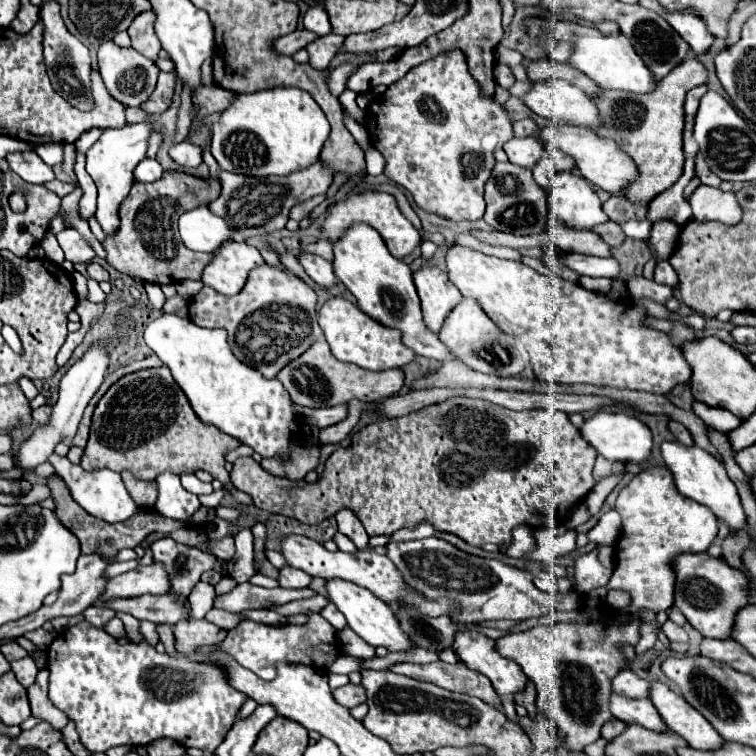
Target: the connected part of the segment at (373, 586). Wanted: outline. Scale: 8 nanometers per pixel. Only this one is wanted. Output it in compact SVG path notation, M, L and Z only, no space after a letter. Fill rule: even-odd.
M287 534L281 538L281 554L285 556L287 564L289 566L295 566L303 572L307 572L309 576L319 576L319 578L343 578L343 580L349 580L357 586L363 586L363 588L369 588L375 596L379 596L383 602L387 604L403 604L403 602L409 602L413 606L417 606L421 612L429 614L429 616L445 616L449 614L449 610L453 608L453 604L449 600L427 600L423 594L415 592L413 588L409 588L401 574L397 572L395 564L387 558L387 556L381 556L381 554L375 554L371 552L369 548L365 550L359 550L355 554L347 554L347 552L329 552L323 548L323 544L307 538L307 536L299 536L299 534Z

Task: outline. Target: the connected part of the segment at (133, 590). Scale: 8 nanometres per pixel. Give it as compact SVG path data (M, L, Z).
M163 564L137 566L135 570L111 578L101 596L101 602L109 598L129 598L141 594L167 594L169 584L171 582L167 580L167 570Z

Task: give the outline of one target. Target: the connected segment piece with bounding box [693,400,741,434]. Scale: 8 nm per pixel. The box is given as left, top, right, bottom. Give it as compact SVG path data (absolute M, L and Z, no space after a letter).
M693 402L693 412L709 426L709 428L713 428L713 430L719 430L719 432L725 432L725 434L729 434L731 430L735 430L739 424L741 424L741 420L735 416L735 414L731 414L731 412L727 412L727 410L723 410L723 408L711 408L711 406L707 406L707 404L703 404L703 402Z

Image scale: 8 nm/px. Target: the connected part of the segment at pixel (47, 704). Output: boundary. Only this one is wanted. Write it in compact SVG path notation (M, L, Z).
M43 668L43 670L39 670L35 684L31 684L27 688L31 712L35 718L49 722L55 730L61 730L67 724L67 716L59 708L55 708L51 704L51 700L47 698L47 678L49 678L49 670Z

